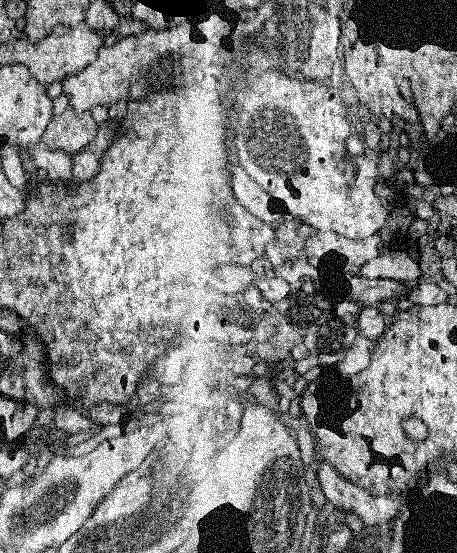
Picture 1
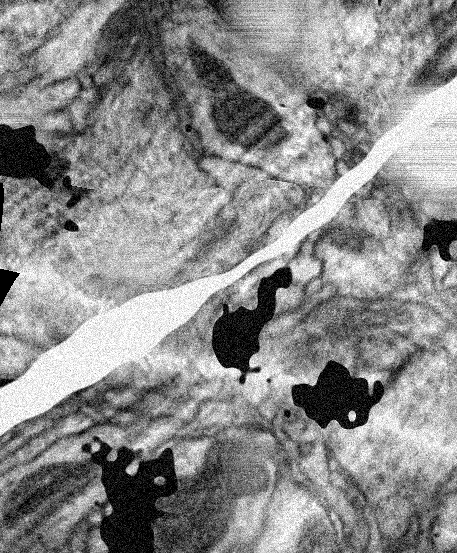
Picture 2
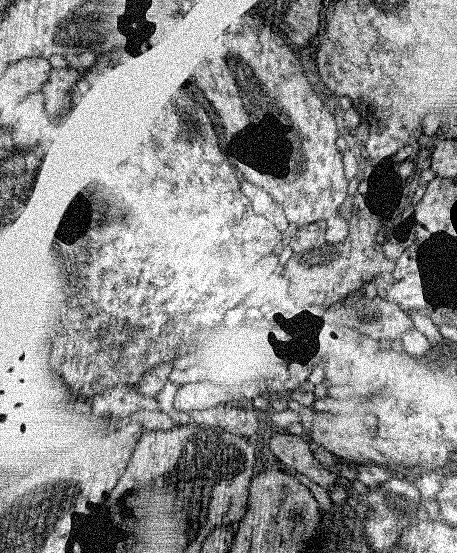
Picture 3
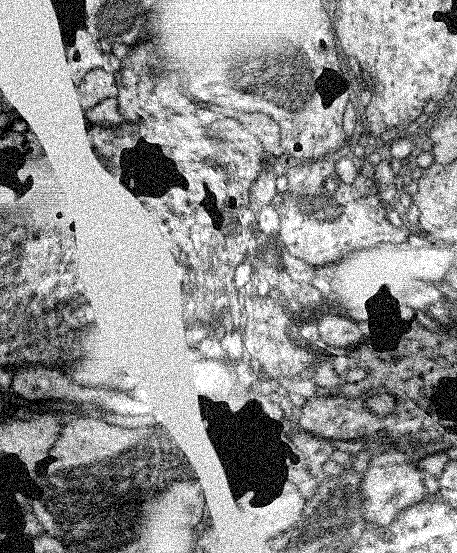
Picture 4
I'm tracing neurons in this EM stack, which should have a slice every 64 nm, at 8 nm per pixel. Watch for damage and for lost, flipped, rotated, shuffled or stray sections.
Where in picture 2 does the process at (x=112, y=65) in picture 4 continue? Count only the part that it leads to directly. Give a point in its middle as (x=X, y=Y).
(x=80, y=110)

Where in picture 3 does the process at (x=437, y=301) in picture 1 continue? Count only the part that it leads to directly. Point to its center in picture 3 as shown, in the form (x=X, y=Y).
(x=416, y=344)

